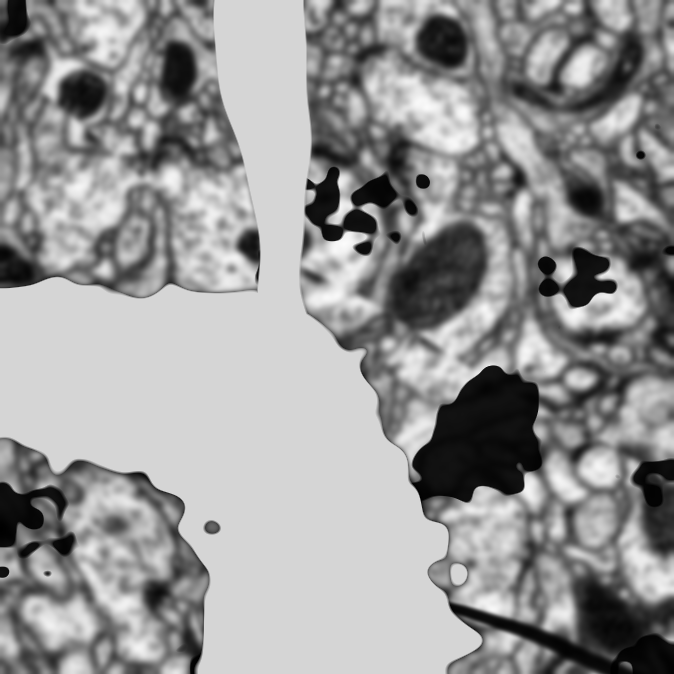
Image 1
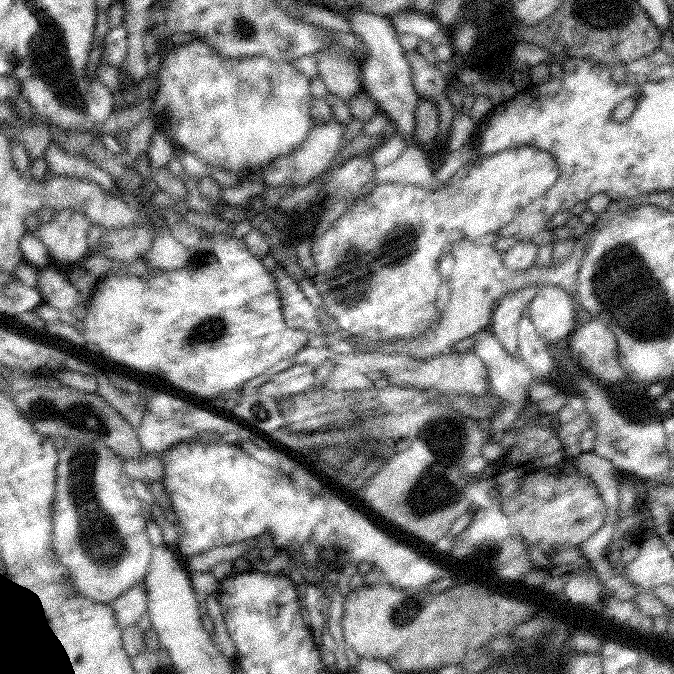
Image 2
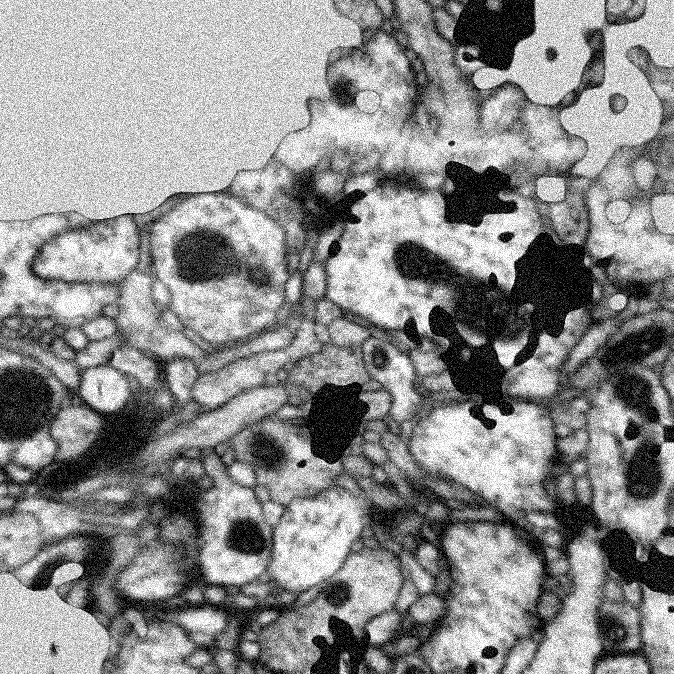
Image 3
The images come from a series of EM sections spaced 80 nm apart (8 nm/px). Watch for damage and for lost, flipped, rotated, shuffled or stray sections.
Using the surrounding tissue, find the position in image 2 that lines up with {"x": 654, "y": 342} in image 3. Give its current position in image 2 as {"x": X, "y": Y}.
{"x": 52, "y": 416}

